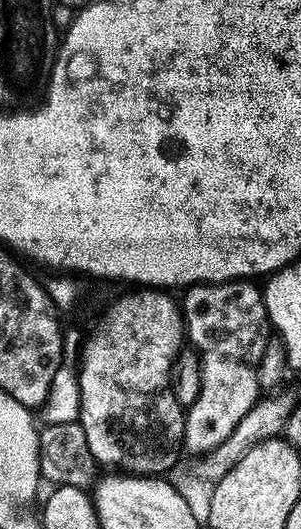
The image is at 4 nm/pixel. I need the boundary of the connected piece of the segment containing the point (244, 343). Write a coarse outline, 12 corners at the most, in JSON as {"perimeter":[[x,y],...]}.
{"perimeter":[[250,280],[180,298],[202,383],[182,444],[205,456],[260,397],[271,333]]}

